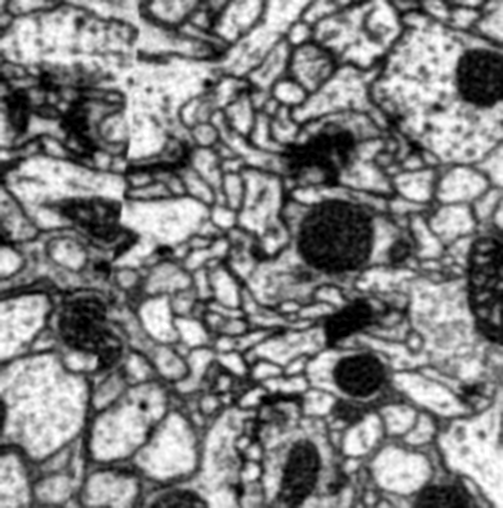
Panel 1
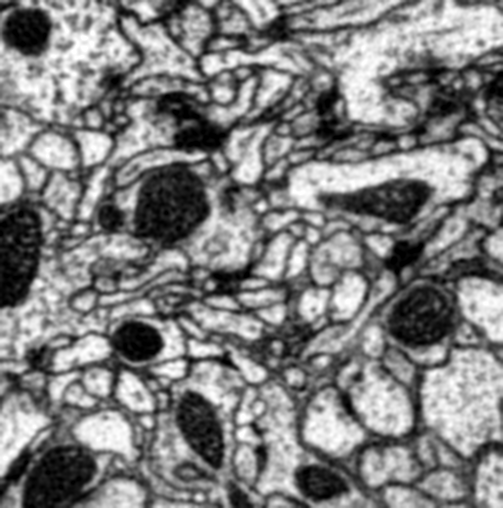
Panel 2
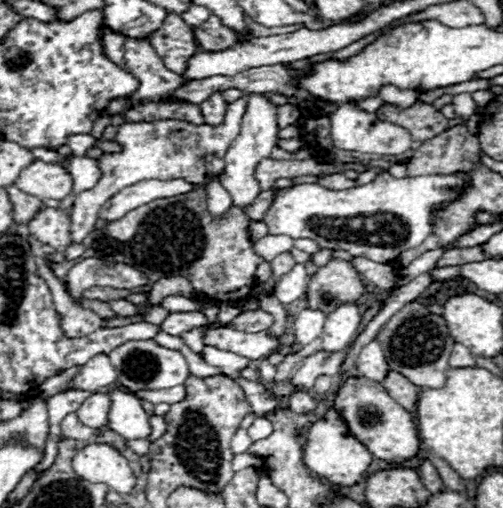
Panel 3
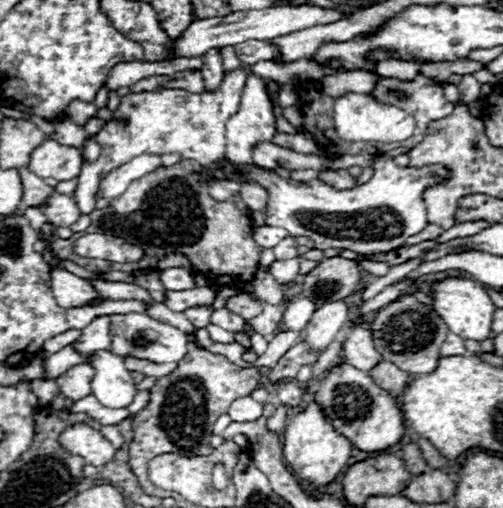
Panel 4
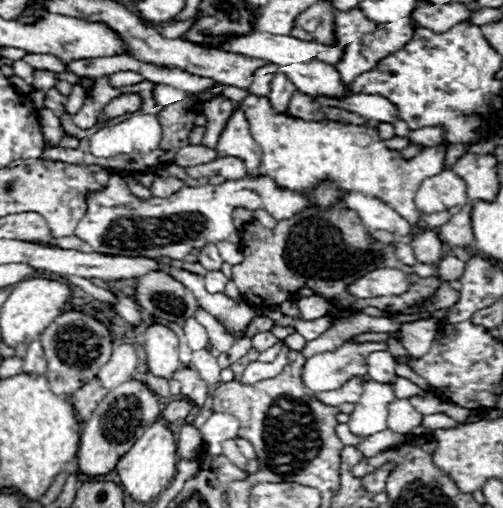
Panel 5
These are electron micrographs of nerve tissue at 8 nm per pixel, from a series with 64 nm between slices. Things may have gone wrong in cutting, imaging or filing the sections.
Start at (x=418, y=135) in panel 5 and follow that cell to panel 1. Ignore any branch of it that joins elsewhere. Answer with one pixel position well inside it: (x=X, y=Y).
(x=414, y=163)

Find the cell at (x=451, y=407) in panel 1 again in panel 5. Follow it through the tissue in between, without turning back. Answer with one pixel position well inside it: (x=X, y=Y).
(x=381, y=364)

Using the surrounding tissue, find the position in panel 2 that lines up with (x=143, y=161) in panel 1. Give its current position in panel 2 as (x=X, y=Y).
(x=366, y=125)

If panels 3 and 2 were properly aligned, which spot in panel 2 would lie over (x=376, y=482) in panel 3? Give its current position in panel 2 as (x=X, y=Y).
(x=372, y=463)

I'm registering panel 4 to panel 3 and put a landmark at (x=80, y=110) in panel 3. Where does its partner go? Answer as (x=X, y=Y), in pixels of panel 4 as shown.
(x=87, y=81)

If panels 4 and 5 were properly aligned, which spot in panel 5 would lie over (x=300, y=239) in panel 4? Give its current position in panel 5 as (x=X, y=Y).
(x=199, y=249)

